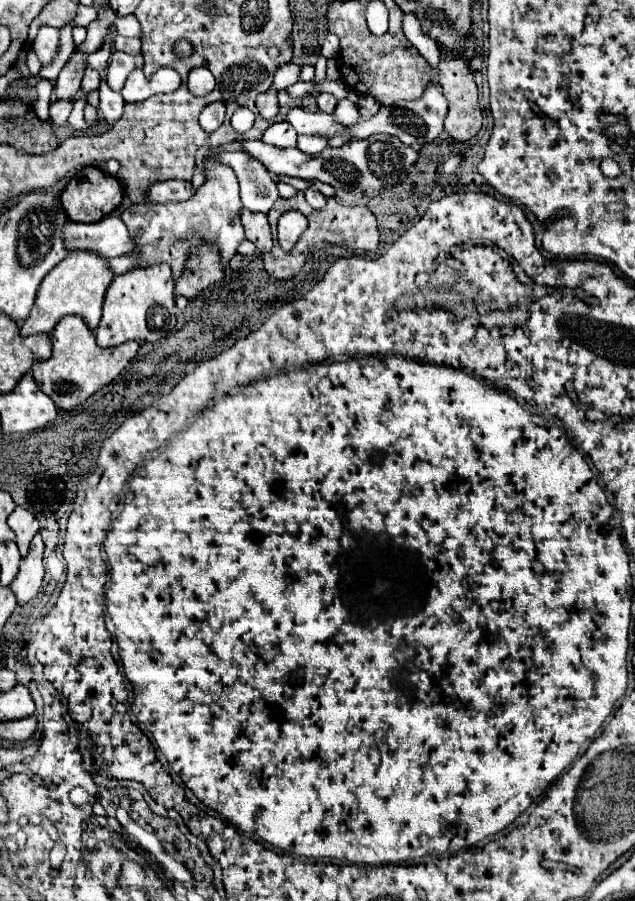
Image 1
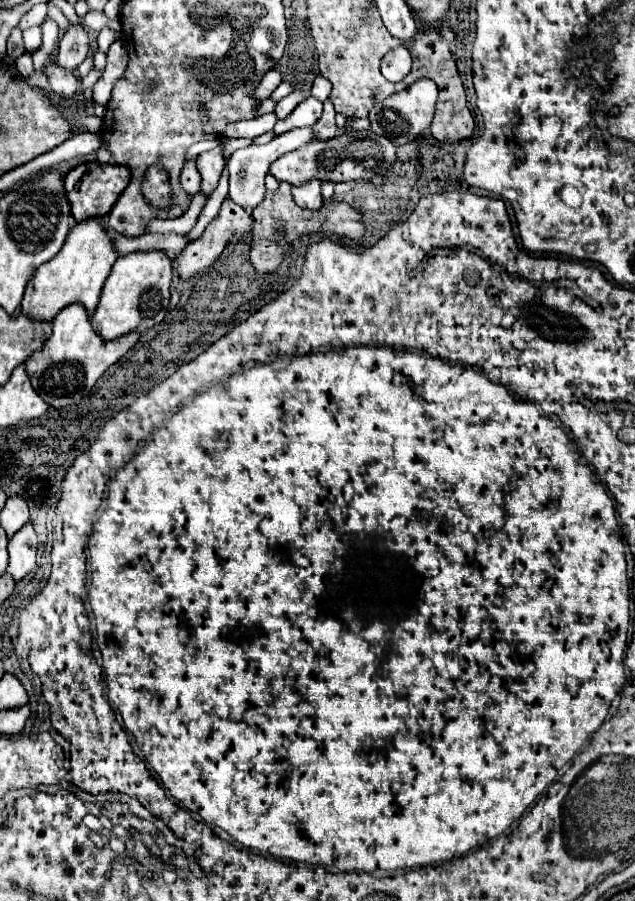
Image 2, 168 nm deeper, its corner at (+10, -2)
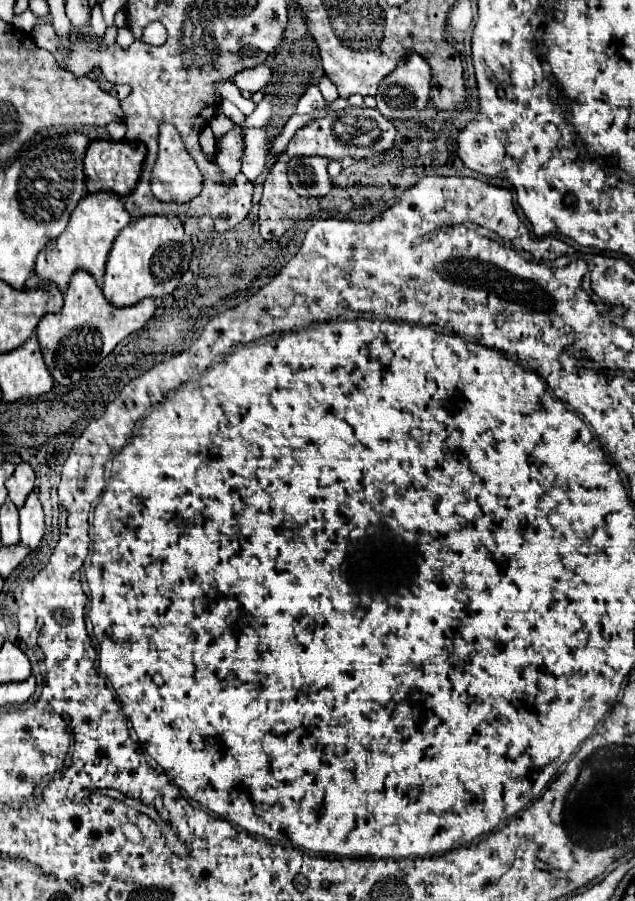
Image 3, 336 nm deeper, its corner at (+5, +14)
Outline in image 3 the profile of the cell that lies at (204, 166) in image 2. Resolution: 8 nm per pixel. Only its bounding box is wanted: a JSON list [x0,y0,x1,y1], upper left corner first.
[211,112,235,140]

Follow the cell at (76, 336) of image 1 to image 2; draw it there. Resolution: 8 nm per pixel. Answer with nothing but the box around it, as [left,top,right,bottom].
[24,304,140,408]

